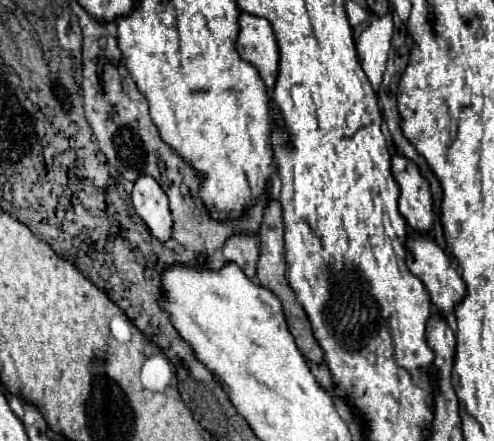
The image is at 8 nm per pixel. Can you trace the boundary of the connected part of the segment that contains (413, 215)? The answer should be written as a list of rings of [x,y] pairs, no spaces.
[[[395,154],[391,156],[391,174],[399,184],[399,212],[405,222],[417,232],[429,232],[433,228],[433,202],[427,180],[419,174],[413,160]]]

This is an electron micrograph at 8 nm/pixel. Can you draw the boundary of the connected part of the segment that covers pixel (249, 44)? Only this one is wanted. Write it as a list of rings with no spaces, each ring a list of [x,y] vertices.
[[[241,12],[239,16],[239,38],[235,42],[239,56],[257,68],[267,88],[275,86],[277,80],[277,40],[273,28],[265,18]]]

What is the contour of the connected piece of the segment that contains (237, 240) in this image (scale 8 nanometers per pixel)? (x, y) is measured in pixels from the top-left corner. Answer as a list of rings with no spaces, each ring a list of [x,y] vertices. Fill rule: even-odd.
[[[233,234],[223,244],[223,256],[227,262],[235,262],[249,278],[255,278],[259,246],[255,234]]]

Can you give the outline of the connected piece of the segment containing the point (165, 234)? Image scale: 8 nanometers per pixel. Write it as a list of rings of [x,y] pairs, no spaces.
[[[139,176],[135,180],[131,198],[135,204],[135,212],[149,226],[151,234],[161,242],[167,242],[171,238],[173,218],[169,212],[167,194],[159,186],[159,182],[153,176]]]

